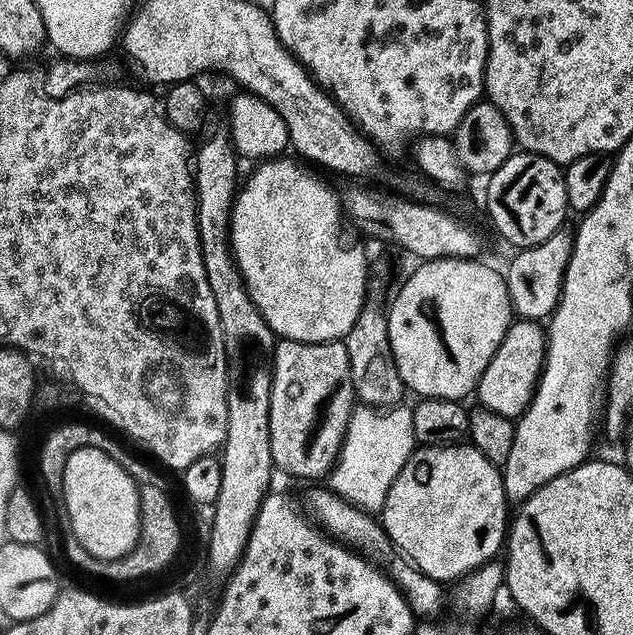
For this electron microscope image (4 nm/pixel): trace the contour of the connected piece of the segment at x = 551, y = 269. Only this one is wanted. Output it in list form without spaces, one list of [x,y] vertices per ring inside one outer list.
[[[560,229],[545,241],[518,250],[514,254],[515,257],[510,261],[509,268],[504,268],[503,271],[509,304],[513,307],[514,316],[534,321],[548,320],[553,310],[557,308],[572,248],[572,234],[568,230]]]

